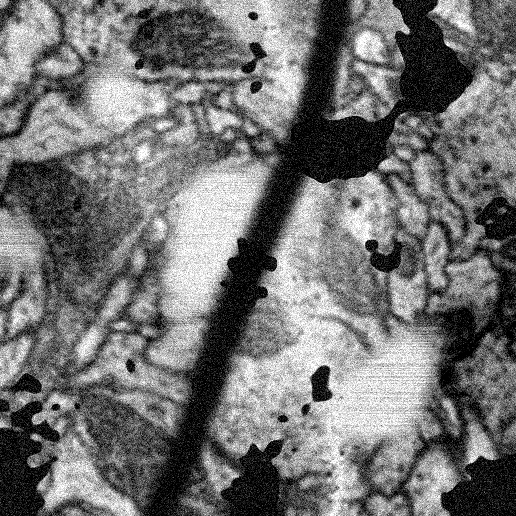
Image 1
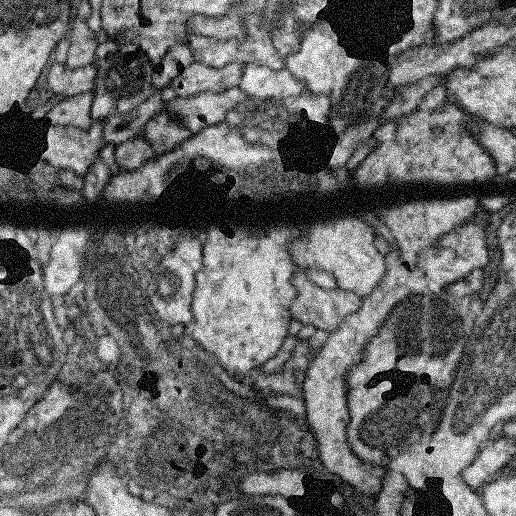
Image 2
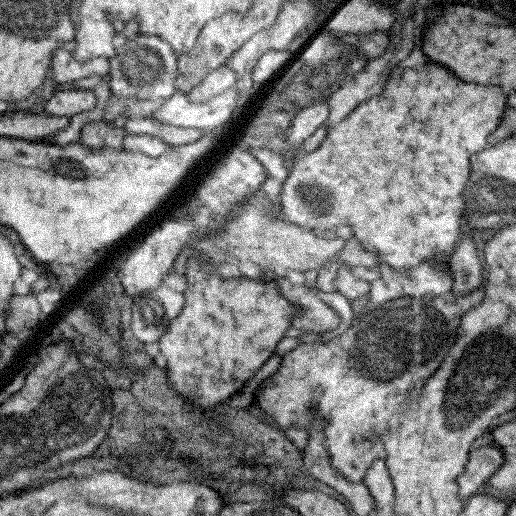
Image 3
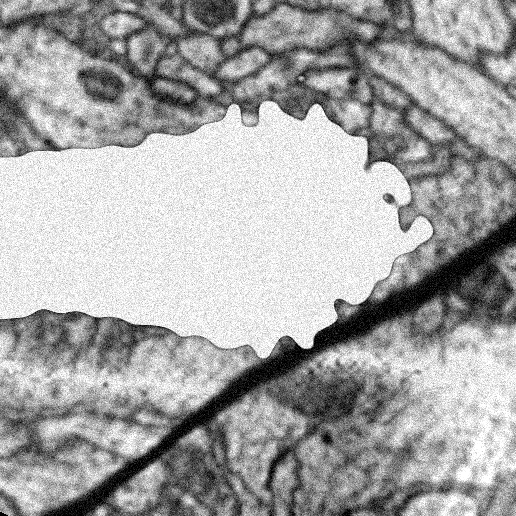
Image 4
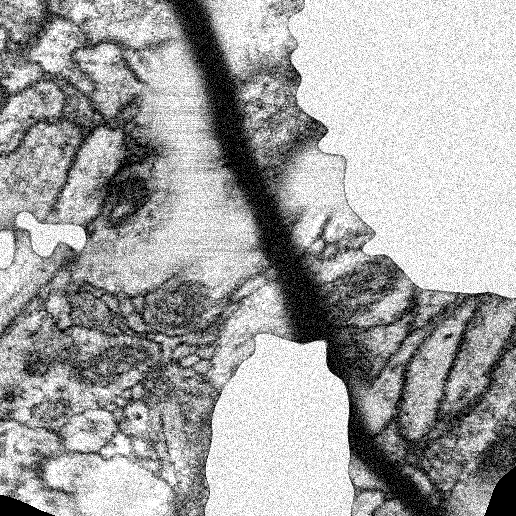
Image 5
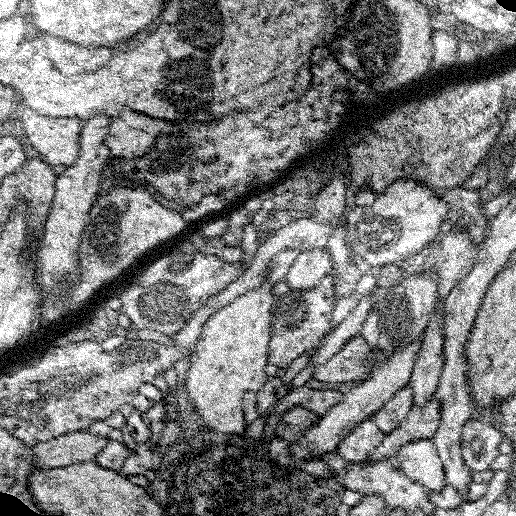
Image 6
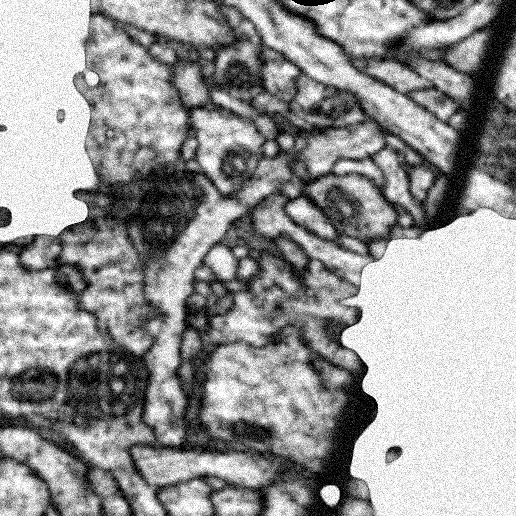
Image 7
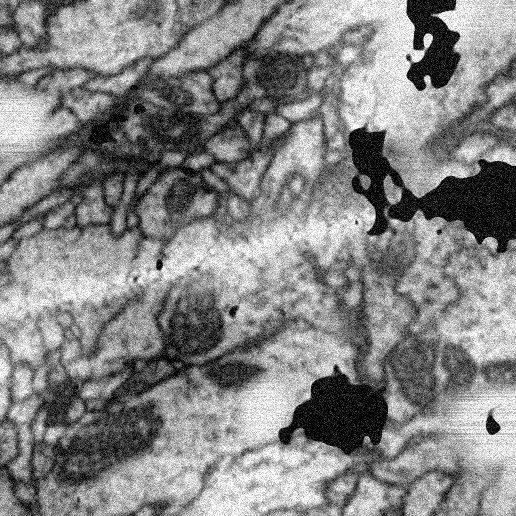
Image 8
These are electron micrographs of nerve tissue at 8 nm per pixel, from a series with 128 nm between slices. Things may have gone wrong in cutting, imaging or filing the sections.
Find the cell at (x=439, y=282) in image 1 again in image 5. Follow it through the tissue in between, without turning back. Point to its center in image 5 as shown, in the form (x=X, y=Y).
(x=381, y=403)

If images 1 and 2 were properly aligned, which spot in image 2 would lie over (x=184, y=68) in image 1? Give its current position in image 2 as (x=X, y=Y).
(x=44, y=325)

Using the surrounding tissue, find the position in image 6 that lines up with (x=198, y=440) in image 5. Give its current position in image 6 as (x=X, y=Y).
(x=205, y=452)

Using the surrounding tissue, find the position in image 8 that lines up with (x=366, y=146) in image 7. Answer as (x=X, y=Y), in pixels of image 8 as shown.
(x=160, y=141)

